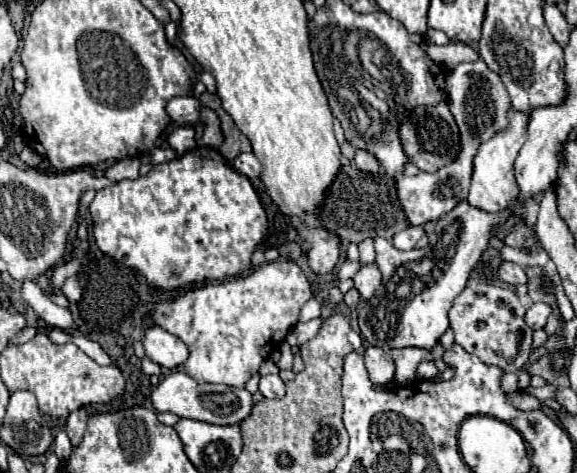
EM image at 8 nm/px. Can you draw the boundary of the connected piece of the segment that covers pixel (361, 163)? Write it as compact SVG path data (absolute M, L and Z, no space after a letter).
M356 150L354 164L358 166L358 170L372 172L372 174L376 174L380 170L380 162L376 162L376 156L368 154L368 150Z

